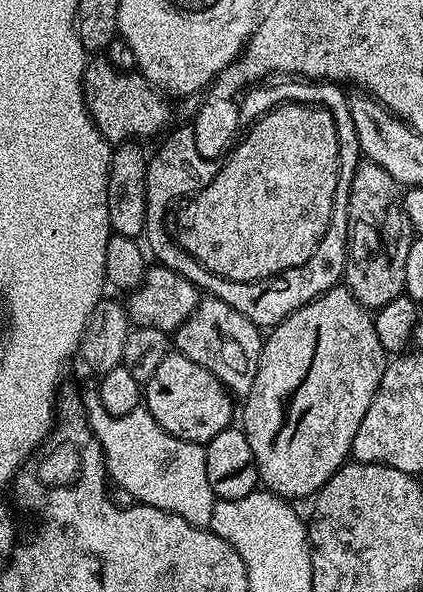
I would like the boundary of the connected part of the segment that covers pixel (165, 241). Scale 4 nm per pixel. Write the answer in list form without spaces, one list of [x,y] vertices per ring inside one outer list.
[[[310,82],[307,88],[304,88],[304,96],[310,96],[319,107],[327,110],[334,118],[334,126],[338,130],[338,158],[340,159],[340,169],[338,170],[338,186],[334,194],[334,210],[330,218],[330,226],[326,226],[326,234],[322,238],[322,242],[318,242],[318,246],[314,250],[314,254],[310,254],[310,258],[306,258],[306,262],[302,262],[302,266],[294,266],[290,270],[286,270],[277,276],[271,276],[265,280],[255,280],[254,282],[234,282],[230,278],[222,278],[218,274],[214,274],[210,270],[206,270],[201,264],[193,258],[186,249],[181,248],[176,243],[173,233],[170,231],[170,224],[164,219],[169,219],[170,205],[172,202],[168,196],[172,196],[172,192],[164,192],[164,164],[160,164],[160,160],[148,161],[148,169],[146,170],[146,222],[144,223],[143,239],[148,240],[146,243],[147,251],[150,253],[157,265],[162,268],[169,268],[178,274],[182,274],[182,278],[186,278],[190,283],[195,284],[201,293],[207,294],[213,300],[221,300],[226,302],[226,306],[234,306],[234,310],[238,310],[238,314],[242,314],[242,318],[246,318],[251,324],[255,324],[261,330],[271,330],[280,325],[284,319],[290,314],[294,314],[302,306],[306,306],[312,300],[316,300],[323,292],[329,292],[330,289],[337,287],[344,279],[344,267],[347,264],[347,222],[348,222],[348,203],[350,202],[351,180],[354,178],[355,168],[359,166],[362,159],[362,153],[358,146],[358,134],[354,134],[354,118],[350,118],[350,106],[348,105],[348,96],[345,89],[336,82]]]

